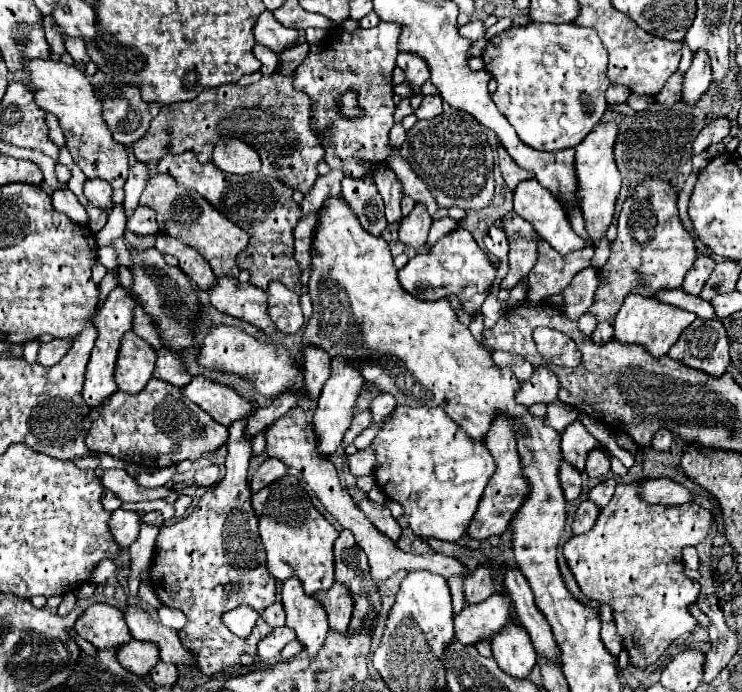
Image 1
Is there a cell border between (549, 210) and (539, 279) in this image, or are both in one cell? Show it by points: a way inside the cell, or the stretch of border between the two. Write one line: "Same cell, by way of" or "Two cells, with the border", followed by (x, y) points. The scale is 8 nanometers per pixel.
Two cells, with the border (540, 240), (548, 242), (548, 244), (552, 246), (554, 250), (556, 250), (556, 252), (559, 252), (563, 255), (590, 246)

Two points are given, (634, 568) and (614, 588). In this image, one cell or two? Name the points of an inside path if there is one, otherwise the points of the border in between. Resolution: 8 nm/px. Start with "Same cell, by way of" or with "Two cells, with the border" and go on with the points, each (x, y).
Same cell, by way of (626, 573)

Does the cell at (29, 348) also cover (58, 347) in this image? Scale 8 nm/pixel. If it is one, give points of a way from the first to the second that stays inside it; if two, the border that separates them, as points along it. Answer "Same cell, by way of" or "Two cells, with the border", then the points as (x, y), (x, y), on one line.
Two cells, with the border (36, 362), (38, 357), (38, 350), (40, 350), (41, 343)

